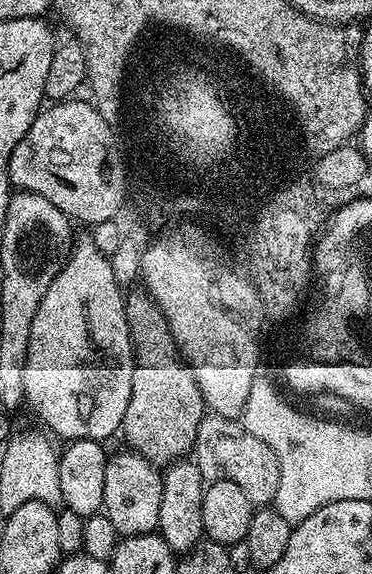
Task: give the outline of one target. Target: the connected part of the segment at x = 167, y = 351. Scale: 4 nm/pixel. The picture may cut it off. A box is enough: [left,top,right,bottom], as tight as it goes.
[121,289,205,467]

